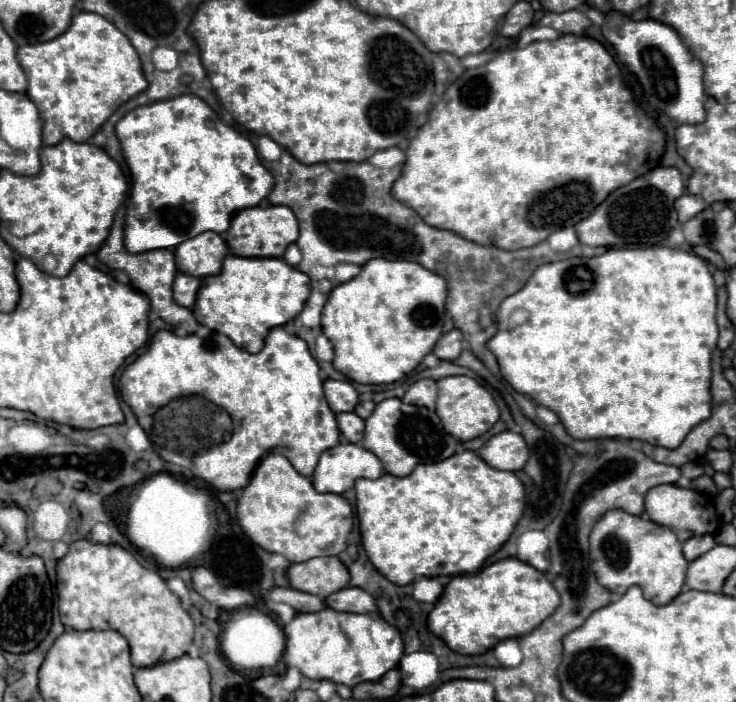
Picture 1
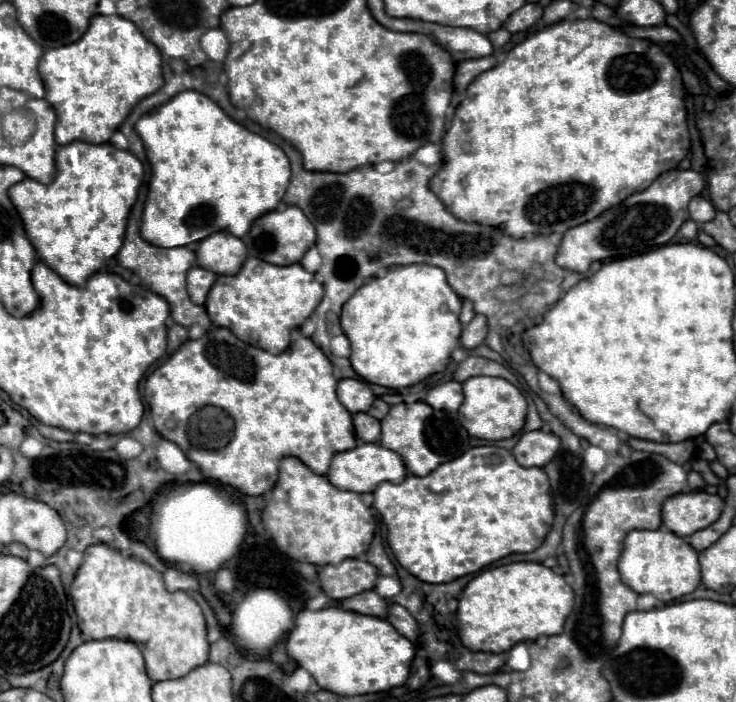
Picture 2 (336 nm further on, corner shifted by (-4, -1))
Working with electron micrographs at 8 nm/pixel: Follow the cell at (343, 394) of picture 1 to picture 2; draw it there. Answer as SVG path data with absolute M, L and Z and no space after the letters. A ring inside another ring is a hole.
M341 380L337 386L337 396L351 414L367 412L375 400L375 394L365 380Z

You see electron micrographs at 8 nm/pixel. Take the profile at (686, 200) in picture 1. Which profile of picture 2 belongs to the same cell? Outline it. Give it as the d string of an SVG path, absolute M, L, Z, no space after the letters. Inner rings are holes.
M695 196L695 198L689 202L689 216L691 216L691 220L695 220L697 224L703 224L703 222L713 220L715 208L713 208L713 204L709 202L709 198L705 198L705 196Z

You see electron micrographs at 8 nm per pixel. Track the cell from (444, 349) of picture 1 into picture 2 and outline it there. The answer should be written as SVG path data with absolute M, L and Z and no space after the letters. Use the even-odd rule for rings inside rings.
M477 314L465 328L461 334L461 346L463 348L477 348L479 344L485 342L487 336L487 318L483 314Z

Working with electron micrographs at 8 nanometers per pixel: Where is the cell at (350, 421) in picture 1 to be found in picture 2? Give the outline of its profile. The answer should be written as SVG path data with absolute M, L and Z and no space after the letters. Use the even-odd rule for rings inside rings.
M359 412L359 414L353 414L353 426L355 426L355 434L359 440L363 442L379 442L381 438L381 426L379 426L379 420L365 414L365 412Z

